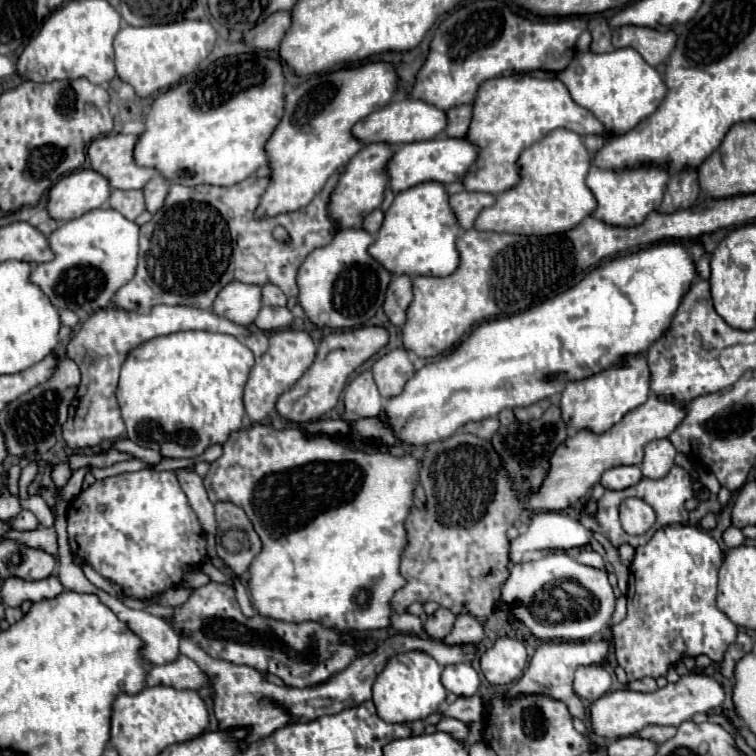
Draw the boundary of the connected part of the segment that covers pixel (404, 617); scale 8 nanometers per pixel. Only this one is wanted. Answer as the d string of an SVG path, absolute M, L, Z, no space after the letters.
M393 614L391 616L391 626L395 630L399 630L399 632L415 632L421 638L425 638L423 622L417 616L413 616L413 614Z

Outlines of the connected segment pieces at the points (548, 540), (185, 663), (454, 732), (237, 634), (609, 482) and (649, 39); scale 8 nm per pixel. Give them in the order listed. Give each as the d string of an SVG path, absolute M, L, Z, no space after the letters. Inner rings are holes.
M539 512L533 516L527 532L511 542L511 562L519 564L525 552L585 546L589 538L591 532L581 522L559 512Z
M177 656L177 660L163 664L163 666L151 666L147 670L145 678L147 686L173 686L177 690L191 688L197 690L207 684L207 676L197 668L193 660L187 656Z
M441 718L441 720L435 724L435 728L441 730L441 732L451 734L457 742L461 742L465 748L469 748L469 744L467 744L467 728L465 728L464 722L459 722L459 720L455 720L455 718Z
M215 582L191 590L189 600L181 606L175 606L167 622L177 634L195 640L211 658L215 660L223 658L233 664L245 664L261 672L269 670L269 660L271 660L277 664L285 664L295 674L307 674L317 664L329 660L331 644L335 642L341 644L339 632L327 630L317 622L287 624L273 618L263 618L259 614L253 618L245 618L237 604L233 586ZM241 638L251 638L251 640L243 642Z
M615 466L609 468L603 476L601 476L601 484L607 490L625 490L633 484L637 484L637 480L641 480L641 470L639 466Z
M623 26L613 30L613 48L633 48L651 66L659 66L667 60L675 46L675 32L657 32L653 28Z

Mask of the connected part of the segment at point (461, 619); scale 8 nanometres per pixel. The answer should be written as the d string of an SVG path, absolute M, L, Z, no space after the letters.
M457 616L453 630L443 638L449 646L465 646L465 644L477 644L483 638L483 624L477 624L473 616Z

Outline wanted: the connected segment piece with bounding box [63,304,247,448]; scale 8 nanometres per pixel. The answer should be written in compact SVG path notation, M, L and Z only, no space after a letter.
M153 306L151 312L127 312L121 308L101 308L91 314L79 328L79 332L69 340L65 354L71 358L81 370L81 384L77 390L77 408L75 416L71 416L63 424L63 438L71 448L87 448L101 444L103 440L117 440L125 434L125 422L121 418L121 408L115 396L119 370L127 360L129 350L165 334L181 332L181 330L207 330L207 332L223 332L223 334L245 334L247 328L237 326L225 318L215 316L211 310L199 310L189 306Z

